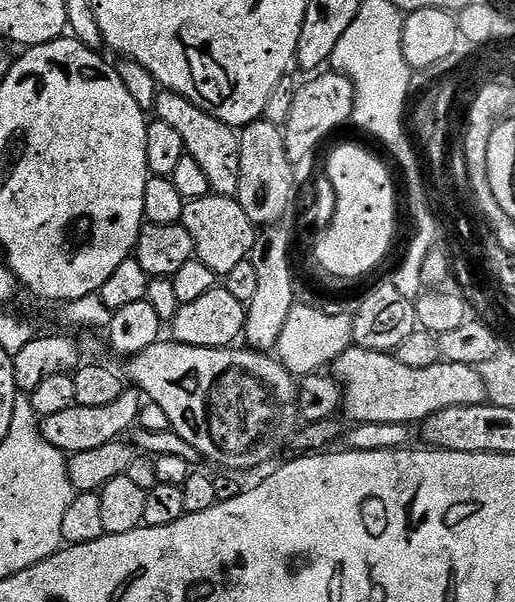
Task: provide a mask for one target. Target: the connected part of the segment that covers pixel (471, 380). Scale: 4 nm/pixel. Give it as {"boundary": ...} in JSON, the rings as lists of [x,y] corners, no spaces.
{"boundary":[[[351,346],[331,365],[331,374],[343,388],[343,411],[358,423],[408,423],[420,424],[427,417],[452,407],[470,407],[485,403],[485,382],[476,366],[455,364],[446,361],[427,365],[427,369],[410,369],[398,361],[396,354],[372,351]]]}

